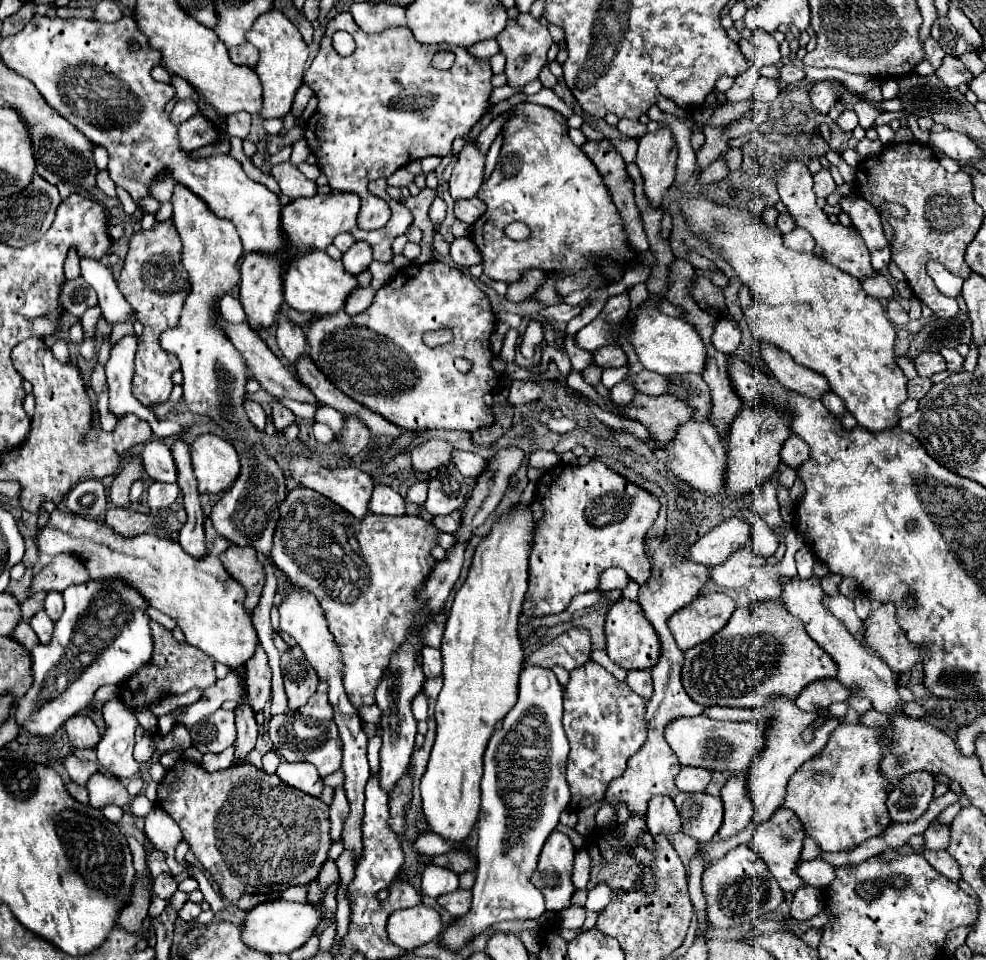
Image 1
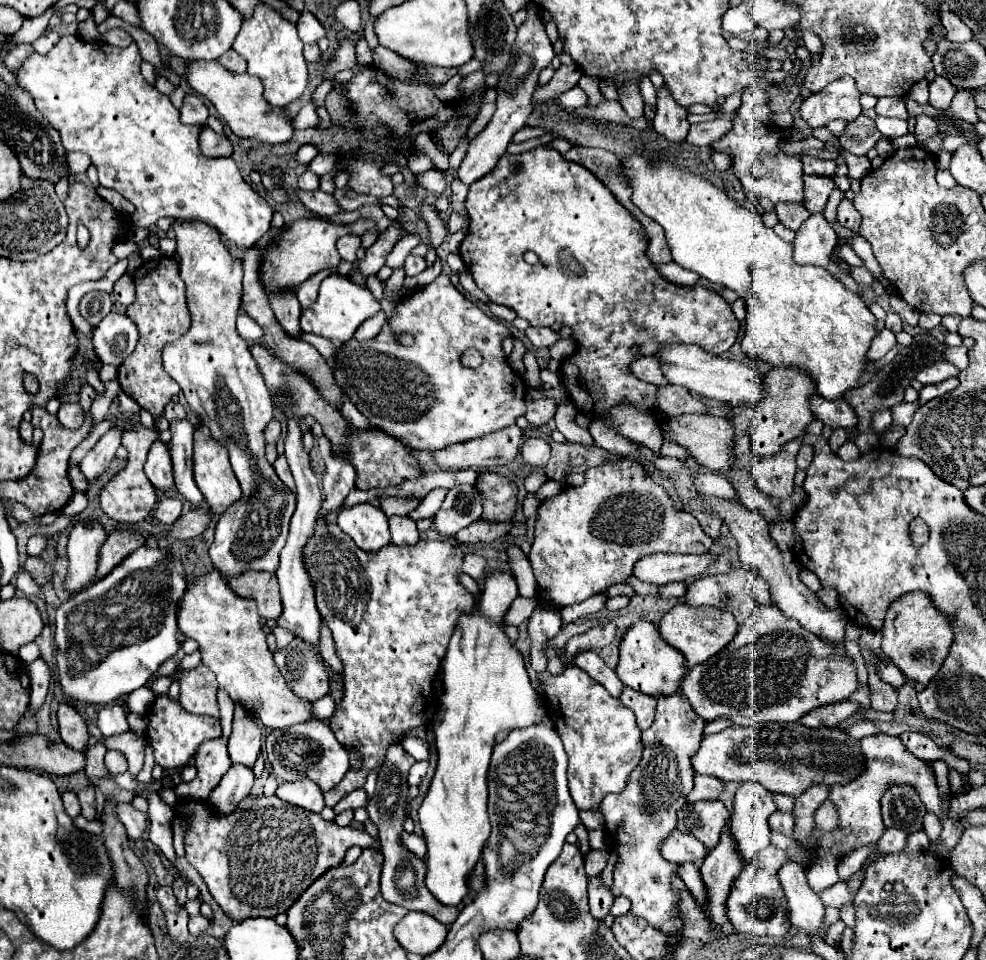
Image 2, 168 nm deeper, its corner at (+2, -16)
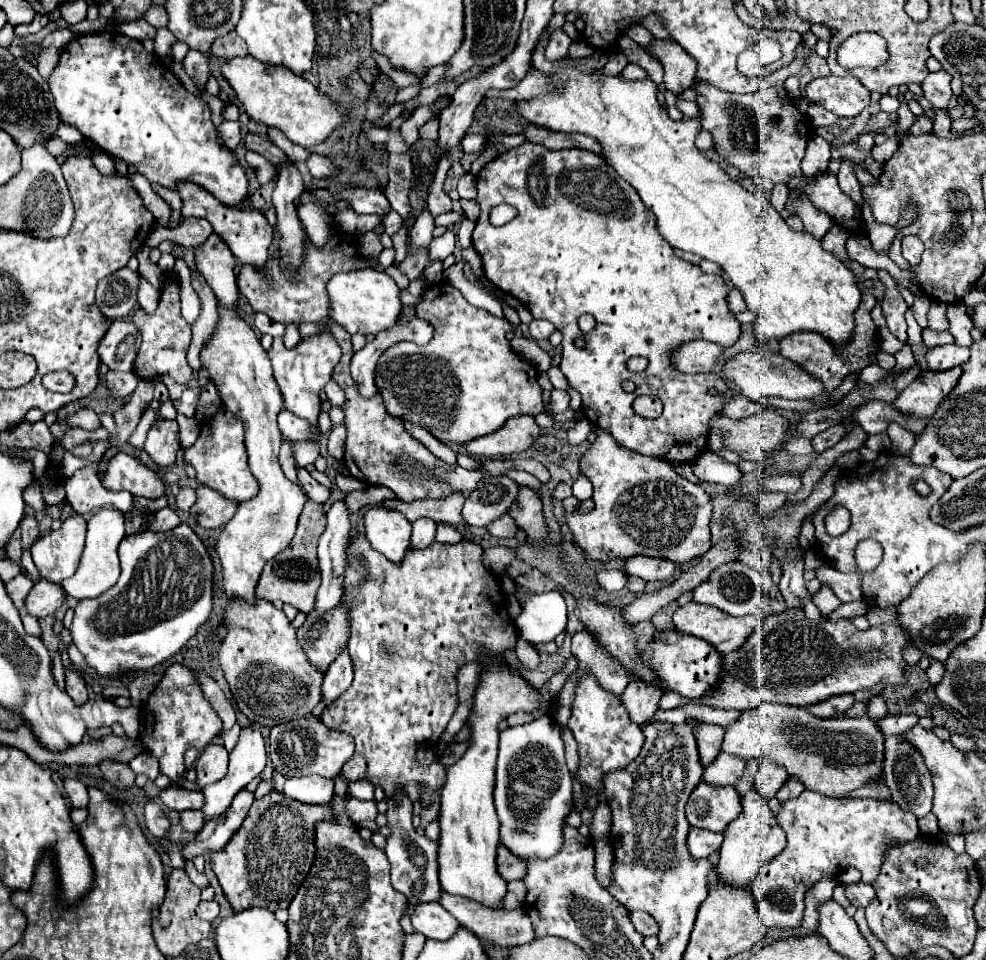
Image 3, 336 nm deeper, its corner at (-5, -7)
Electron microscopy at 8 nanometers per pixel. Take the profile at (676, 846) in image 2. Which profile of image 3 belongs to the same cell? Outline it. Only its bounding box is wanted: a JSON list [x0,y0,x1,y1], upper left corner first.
[687,827,723,857]

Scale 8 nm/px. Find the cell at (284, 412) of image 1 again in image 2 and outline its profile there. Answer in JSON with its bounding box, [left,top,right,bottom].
[274,456,296,492]

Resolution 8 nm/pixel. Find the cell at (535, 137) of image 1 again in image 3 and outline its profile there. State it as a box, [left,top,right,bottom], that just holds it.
[473,143,741,461]

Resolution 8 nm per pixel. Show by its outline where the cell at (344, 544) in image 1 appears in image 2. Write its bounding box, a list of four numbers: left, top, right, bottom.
[304,522,476,806]

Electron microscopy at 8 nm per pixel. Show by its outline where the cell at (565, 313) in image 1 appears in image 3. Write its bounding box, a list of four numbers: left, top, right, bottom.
[529,319,555,339]

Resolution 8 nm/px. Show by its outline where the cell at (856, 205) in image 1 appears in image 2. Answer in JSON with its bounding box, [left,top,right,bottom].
[838,198,860,232]

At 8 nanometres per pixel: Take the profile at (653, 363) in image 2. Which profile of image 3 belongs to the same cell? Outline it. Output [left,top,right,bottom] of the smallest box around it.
[669,341,723,373]

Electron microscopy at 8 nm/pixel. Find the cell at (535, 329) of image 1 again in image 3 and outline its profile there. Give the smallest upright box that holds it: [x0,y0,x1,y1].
[563,429,711,565]

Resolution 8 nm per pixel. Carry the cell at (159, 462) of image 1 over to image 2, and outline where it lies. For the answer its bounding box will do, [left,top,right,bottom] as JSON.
[144,440,174,492]

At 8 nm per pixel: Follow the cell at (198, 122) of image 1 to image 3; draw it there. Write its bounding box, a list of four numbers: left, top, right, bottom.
[217,121,241,149]

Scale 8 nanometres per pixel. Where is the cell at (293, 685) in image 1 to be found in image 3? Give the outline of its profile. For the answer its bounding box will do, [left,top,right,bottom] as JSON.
[297,605,349,673]

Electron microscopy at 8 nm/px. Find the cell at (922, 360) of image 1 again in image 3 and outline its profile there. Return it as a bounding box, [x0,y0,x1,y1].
[927,343,969,371]

